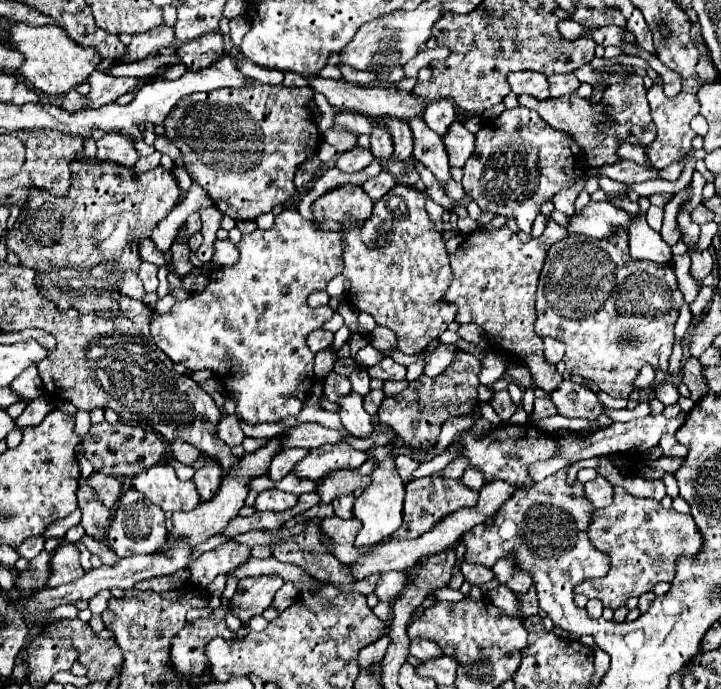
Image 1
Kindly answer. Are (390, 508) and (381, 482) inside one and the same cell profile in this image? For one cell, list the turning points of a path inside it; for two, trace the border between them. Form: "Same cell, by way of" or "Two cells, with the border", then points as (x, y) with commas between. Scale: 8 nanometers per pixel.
Same cell, by way of (384, 495)

